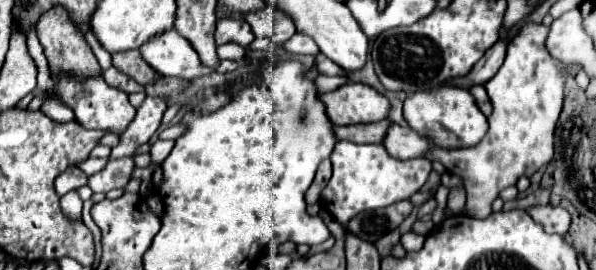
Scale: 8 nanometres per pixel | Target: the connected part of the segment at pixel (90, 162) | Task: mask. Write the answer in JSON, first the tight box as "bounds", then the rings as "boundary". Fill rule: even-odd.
{"bounds":[79,159,107,175],"boundary":[[[85,159],[85,161],[79,165],[79,169],[85,171],[87,175],[95,175],[95,173],[99,173],[105,165],[107,165],[107,159]]]}

